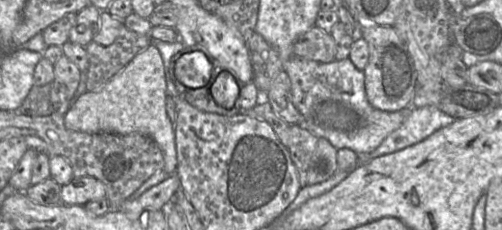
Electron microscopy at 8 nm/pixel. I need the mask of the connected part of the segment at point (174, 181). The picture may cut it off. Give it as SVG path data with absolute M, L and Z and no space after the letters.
M177 174L169 175L166 180L163 182L149 188L146 190L140 197L131 201L126 200L122 203L122 205L118 209L112 208L112 210L119 210L126 214L137 214L143 210L158 210L162 209L162 207L168 201L172 201L172 198L175 192L181 187L180 179Z

